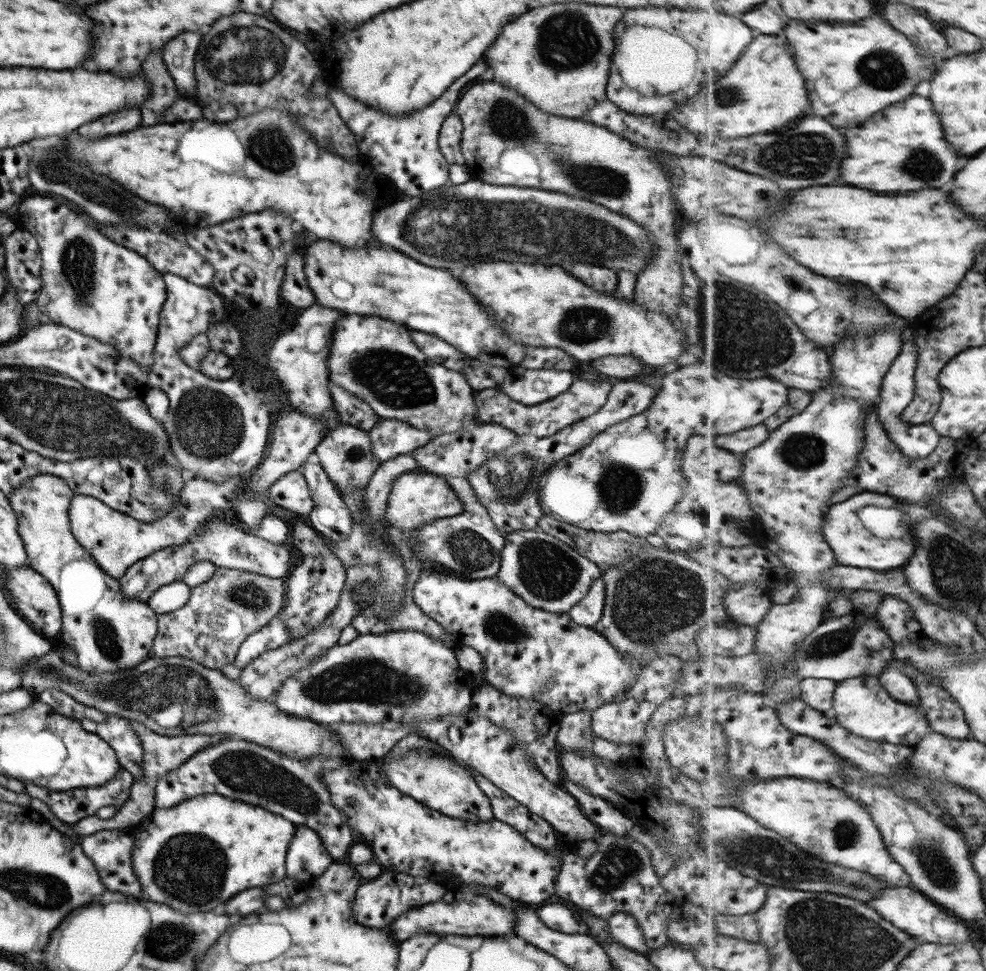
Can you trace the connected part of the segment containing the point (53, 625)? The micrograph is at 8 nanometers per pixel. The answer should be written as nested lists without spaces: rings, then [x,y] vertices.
[[[6,568],[5,586],[15,608],[43,636],[60,631],[61,617],[58,596],[41,574],[25,568]]]

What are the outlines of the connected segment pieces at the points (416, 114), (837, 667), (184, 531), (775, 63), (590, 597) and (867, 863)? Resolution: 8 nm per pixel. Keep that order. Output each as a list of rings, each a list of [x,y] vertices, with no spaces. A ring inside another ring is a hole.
[[[479,60],[469,72],[465,72],[459,78],[459,82],[453,82],[449,86],[449,90],[445,90],[445,93],[441,94],[439,98],[421,110],[414,110],[414,112],[404,114],[403,117],[391,116],[386,112],[375,110],[362,102],[357,102],[345,93],[341,93],[341,88],[337,85],[334,77],[326,77],[328,84],[326,97],[333,103],[341,120],[353,135],[359,152],[363,156],[367,156],[367,160],[371,162],[375,174],[379,172],[379,175],[391,180],[391,184],[395,185],[406,197],[416,197],[418,194],[427,193],[428,190],[443,186],[448,180],[448,162],[438,149],[438,130],[441,128],[443,119],[454,110],[461,90],[469,86],[469,82],[463,82],[463,80],[475,80],[481,74],[483,74],[481,77],[486,77],[487,72],[489,70],[488,68],[485,70],[485,62]]]
[[[856,607],[853,612],[845,616],[830,616],[823,620],[820,628],[812,632],[804,642],[799,645],[798,652],[792,656],[792,661],[802,680],[806,678],[819,678],[839,682],[861,676],[880,677],[886,671],[886,668],[892,666],[897,659],[894,655],[894,646],[896,646],[896,642],[883,626],[877,608],[865,609]]]
[[[232,475],[228,480],[213,483],[203,478],[188,477],[178,495],[178,503],[153,522],[141,522],[109,508],[89,495],[73,495],[69,501],[68,521],[75,540],[94,560],[96,567],[111,578],[121,578],[134,562],[165,547],[180,545],[208,516],[216,510],[234,510],[236,490],[247,475]]]
[[[758,35],[753,46],[741,56],[741,62],[737,64],[715,85],[708,83],[703,90],[699,89],[697,98],[693,96],[685,104],[677,106],[671,112],[671,118],[679,122],[687,132],[693,134],[711,134],[721,138],[747,137],[753,134],[783,130],[794,125],[791,122],[803,118],[809,110],[811,103],[807,98],[805,80],[799,74],[796,58],[791,54],[785,38],[777,36]],[[767,54],[773,58],[771,62],[765,60]],[[785,94],[785,100],[781,96]],[[789,124],[789,126],[787,126]]]
[[[600,578],[595,580],[587,594],[566,612],[575,624],[591,629],[601,618],[605,596],[604,586],[605,583]]]
[[[794,777],[757,782],[737,793],[735,808],[745,810],[745,814],[759,820],[765,828],[779,832],[813,858],[817,856],[826,863],[868,872],[876,878],[884,879],[893,888],[909,887],[912,884],[905,867],[888,851],[881,830],[868,810],[849,797],[848,792],[835,787],[831,782]]]

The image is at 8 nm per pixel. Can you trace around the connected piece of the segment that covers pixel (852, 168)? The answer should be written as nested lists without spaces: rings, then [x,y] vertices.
[[[923,96],[907,98],[863,124],[855,125],[855,128],[845,128],[845,138],[847,156],[841,166],[845,184],[889,196],[911,190],[943,188],[945,184],[953,182],[955,174],[969,162],[969,158],[963,158],[949,146],[941,119],[933,108],[933,101]]]

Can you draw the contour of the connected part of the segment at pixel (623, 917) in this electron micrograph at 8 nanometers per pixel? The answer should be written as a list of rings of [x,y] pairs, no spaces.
[[[613,913],[606,921],[609,936],[632,951],[645,953],[649,948],[643,941],[641,927],[637,921],[627,913]]]

